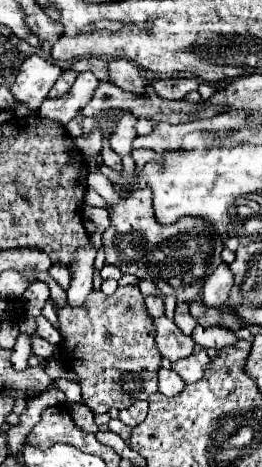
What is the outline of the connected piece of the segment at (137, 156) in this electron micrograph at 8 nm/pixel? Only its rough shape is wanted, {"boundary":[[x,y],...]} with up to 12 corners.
{"boundary":[[137,149],[131,156],[137,171],[149,161],[157,161],[159,155],[149,149]]}

